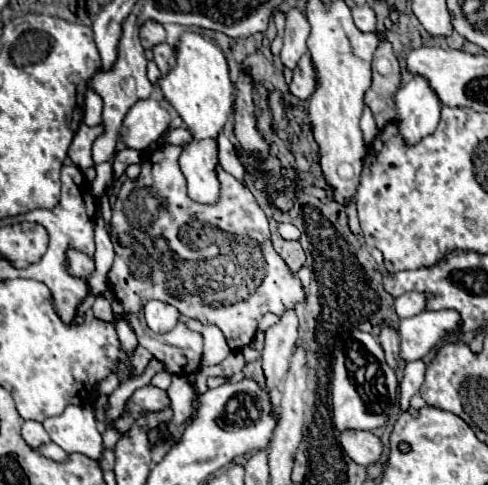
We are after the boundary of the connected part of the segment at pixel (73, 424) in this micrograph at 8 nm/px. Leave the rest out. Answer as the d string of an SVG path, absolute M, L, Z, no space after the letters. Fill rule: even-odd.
M69 405L59 417L45 419L43 427L49 433L51 441L57 443L67 453L83 453L91 459L99 459L103 455L103 441L101 433L97 431L97 419L91 405Z

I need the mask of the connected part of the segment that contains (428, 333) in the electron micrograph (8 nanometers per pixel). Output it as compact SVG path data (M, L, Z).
M423 311L415 317L399 323L401 351L399 359L417 361L423 359L447 333L459 335L459 313L457 311Z

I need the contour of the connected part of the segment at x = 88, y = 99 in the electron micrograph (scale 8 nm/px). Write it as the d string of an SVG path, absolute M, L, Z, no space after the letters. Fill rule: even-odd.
M87 91L85 95L85 117L83 123L85 125L99 125L101 123L101 109L103 109L103 101L97 93Z

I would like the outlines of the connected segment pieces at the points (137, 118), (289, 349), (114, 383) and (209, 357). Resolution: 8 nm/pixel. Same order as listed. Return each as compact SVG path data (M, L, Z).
M157 99L137 101L123 119L121 141L129 149L145 151L151 141L159 141L169 127L169 113Z
M287 309L281 315L281 321L265 331L263 371L267 377L267 389L269 389L273 407L279 407L279 401L281 401L277 383L289 369L289 359L293 355L295 339L297 339L297 315L293 309Z
M115 371L115 373L109 373L109 377L99 383L97 391L99 391L99 395L109 395L111 391L115 391L115 389L119 387L119 383L121 383L121 381L119 381L119 373L117 373L117 371Z
M207 325L199 329L203 339L205 339L205 353L203 353L203 365L219 365L223 361L223 357L227 357L231 353L231 349L225 345L225 337L223 333L215 327L215 325Z

